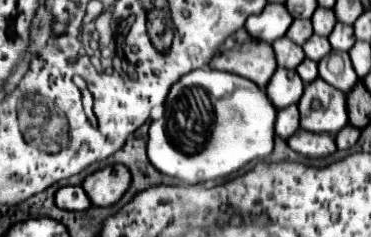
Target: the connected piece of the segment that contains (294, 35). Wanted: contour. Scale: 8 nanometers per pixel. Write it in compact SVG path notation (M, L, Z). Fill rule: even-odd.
M295 19L287 31L287 37L291 41L295 41L297 45L303 45L309 37L313 35L313 27L311 27L311 19Z

